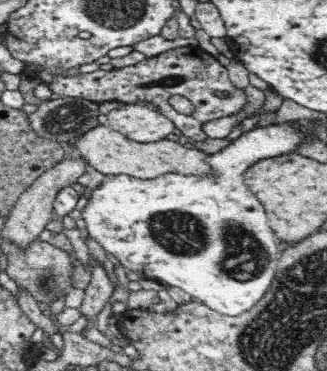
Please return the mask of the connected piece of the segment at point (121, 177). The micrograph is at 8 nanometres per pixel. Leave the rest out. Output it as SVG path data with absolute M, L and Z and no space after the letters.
M286 123L254 128L233 140L222 152L208 156L208 165L216 171L213 177L166 173L152 179L140 179L127 174L108 175L102 184L90 190L87 203L80 210L88 237L115 256L124 270L132 270L164 286L178 286L208 308L220 314L238 316L250 310L270 288L281 253L281 245L266 222L262 204L252 194L242 194L242 176L260 160L297 153L304 135L297 134Z

